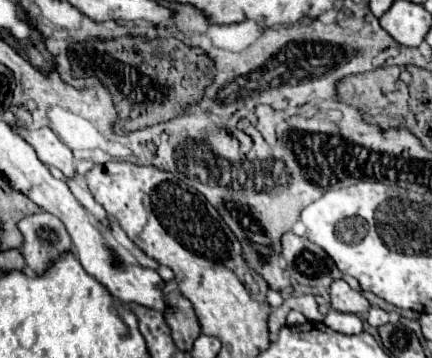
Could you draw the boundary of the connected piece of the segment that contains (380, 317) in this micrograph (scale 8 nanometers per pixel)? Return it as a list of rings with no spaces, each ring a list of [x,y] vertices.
[[[372,307],[370,311],[368,311],[368,323],[372,325],[372,327],[382,327],[382,325],[386,325],[390,321],[390,315],[384,311],[384,309],[378,309],[378,307]]]

